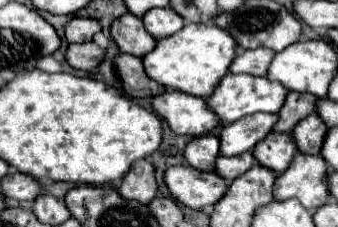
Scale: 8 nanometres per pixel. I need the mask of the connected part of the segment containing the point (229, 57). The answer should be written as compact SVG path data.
M187 24L177 34L157 40L157 46L143 58L143 68L151 80L163 84L165 88L207 98L219 78L227 74L229 64L235 58L235 46L233 38L229 38L225 30L217 30L213 24Z

